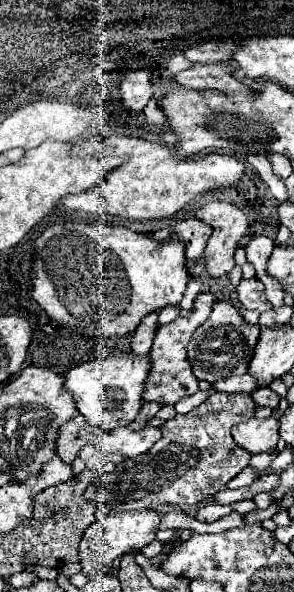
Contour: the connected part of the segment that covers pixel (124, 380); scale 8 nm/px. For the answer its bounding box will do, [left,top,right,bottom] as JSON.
[65,352,149,430]

